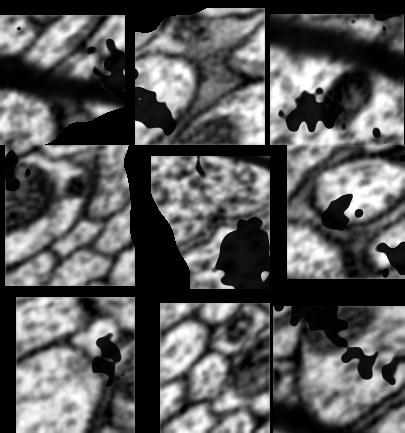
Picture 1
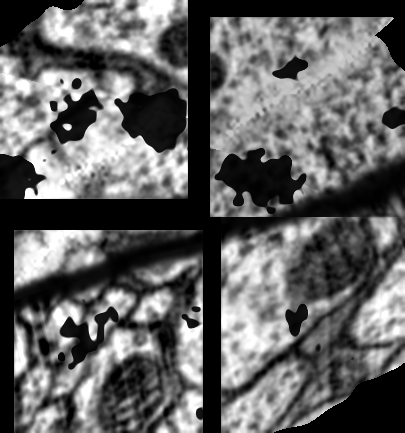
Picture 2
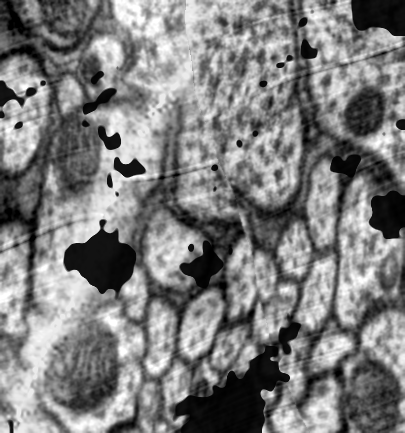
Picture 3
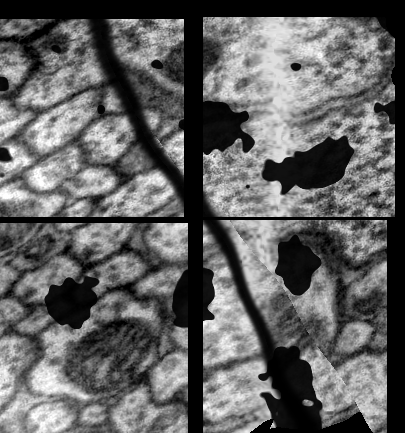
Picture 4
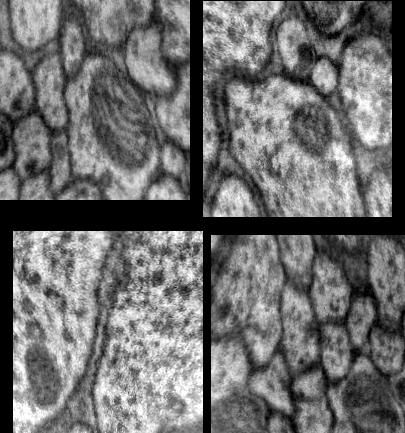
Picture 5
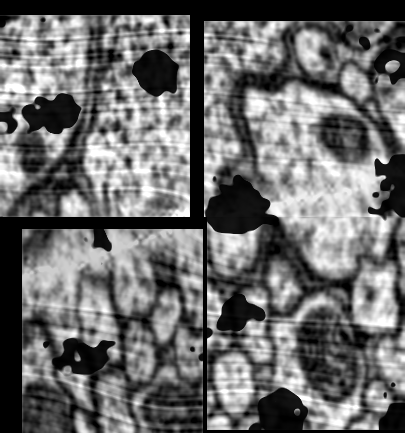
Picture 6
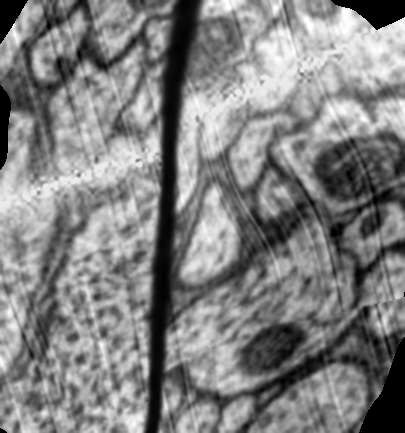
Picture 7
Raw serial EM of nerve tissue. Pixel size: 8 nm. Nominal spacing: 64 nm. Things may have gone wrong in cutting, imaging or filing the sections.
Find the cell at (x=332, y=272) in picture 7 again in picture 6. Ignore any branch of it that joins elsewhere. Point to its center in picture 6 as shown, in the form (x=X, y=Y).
(x=318, y=146)

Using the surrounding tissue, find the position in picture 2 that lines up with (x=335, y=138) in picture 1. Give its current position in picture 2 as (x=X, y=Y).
(x=182, y=7)

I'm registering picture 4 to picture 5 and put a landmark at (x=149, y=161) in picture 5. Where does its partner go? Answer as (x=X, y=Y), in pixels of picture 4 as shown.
(x=85, y=394)

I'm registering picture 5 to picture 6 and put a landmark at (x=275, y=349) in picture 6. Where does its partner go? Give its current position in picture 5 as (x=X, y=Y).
(x=71, y=111)

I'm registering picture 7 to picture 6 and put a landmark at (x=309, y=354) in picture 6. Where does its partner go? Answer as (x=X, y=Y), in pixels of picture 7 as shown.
(x=346, y=155)

